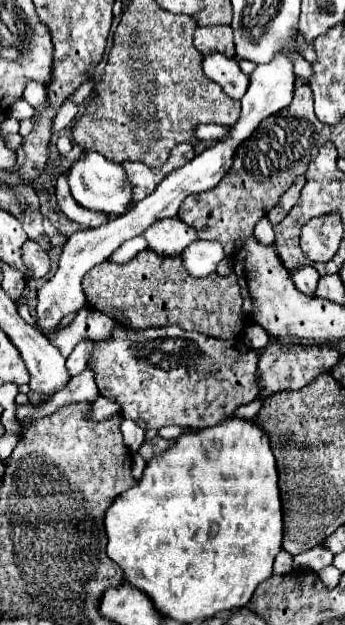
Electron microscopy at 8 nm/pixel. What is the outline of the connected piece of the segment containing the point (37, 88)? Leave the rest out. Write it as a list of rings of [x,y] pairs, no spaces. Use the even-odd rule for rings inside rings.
[[[29,82],[25,86],[25,92],[23,92],[23,98],[33,106],[33,108],[47,108],[47,90],[43,84],[39,82]]]

